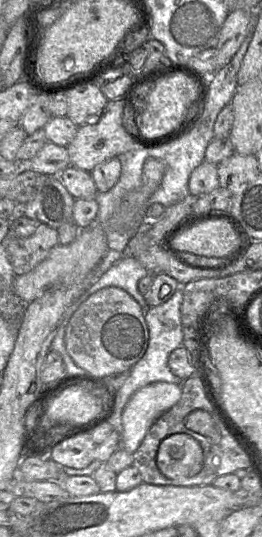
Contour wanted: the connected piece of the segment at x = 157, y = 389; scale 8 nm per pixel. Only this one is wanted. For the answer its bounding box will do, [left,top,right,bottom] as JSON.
[120,382,181,454]

